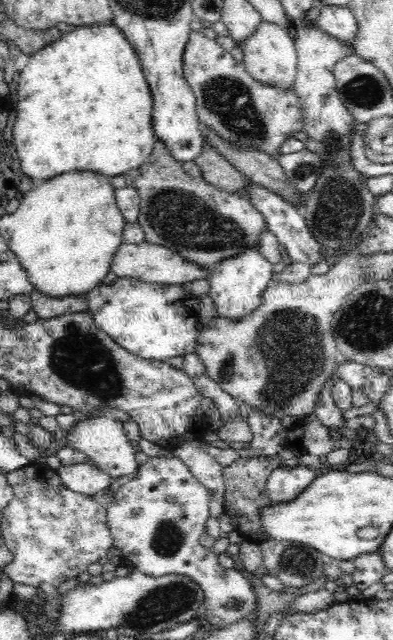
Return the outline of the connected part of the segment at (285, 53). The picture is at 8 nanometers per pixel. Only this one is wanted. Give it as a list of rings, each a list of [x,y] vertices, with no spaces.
[[[263,22],[258,30],[244,42],[242,63],[257,82],[275,89],[290,90],[297,76],[298,56],[292,31],[279,28],[271,22]]]

